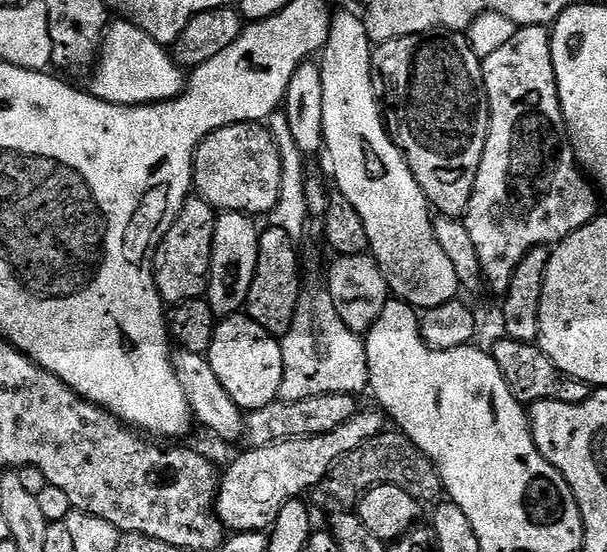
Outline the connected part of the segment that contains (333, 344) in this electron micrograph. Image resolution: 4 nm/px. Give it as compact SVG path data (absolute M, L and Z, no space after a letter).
M309 288L303 292L293 315L292 326L281 338L281 355L284 379L279 398L283 401L299 402L300 399L322 394L359 395L369 386L366 344L359 334L352 332L339 319L327 288Z

